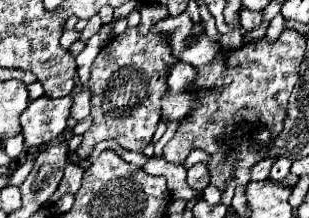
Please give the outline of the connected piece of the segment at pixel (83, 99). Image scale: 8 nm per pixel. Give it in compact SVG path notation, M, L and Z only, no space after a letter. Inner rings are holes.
M81 88L81 92L77 92L75 96L73 96L73 108L71 108L71 118L75 120L75 122L81 122L85 116L89 116L89 108L91 108L91 104L89 104L89 92L85 90L85 88Z

